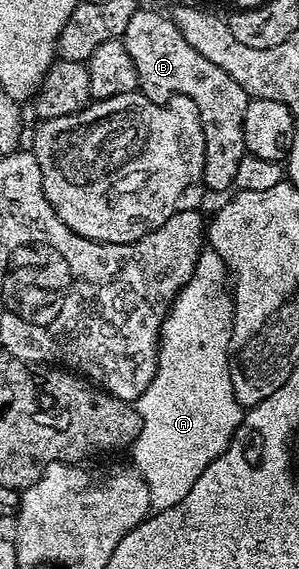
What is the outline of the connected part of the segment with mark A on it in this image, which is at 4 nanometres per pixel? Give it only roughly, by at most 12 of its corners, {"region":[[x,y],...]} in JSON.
{"region":[[202,250],[135,403],[154,511],[191,492],[243,407],[233,296]]}

